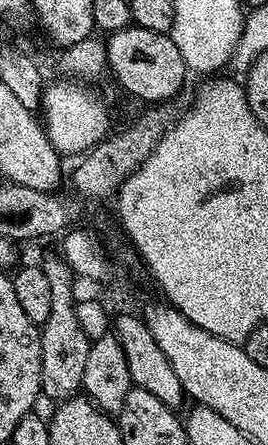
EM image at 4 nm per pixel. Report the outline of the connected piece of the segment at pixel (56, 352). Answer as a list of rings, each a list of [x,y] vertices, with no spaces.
[[[57,253],[50,254],[40,262],[44,276],[48,276],[48,289],[52,292],[52,309],[48,320],[40,327],[40,360],[42,361],[42,394],[53,400],[75,397],[82,390],[84,364],[88,361],[90,339],[80,328],[76,316],[78,302],[74,298],[76,275],[70,265]]]

